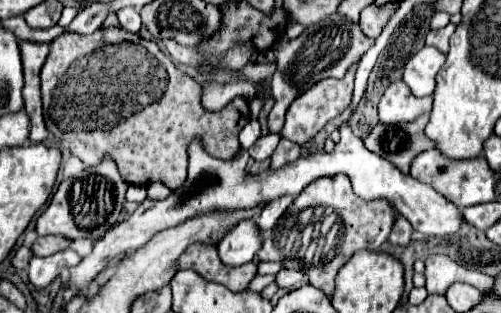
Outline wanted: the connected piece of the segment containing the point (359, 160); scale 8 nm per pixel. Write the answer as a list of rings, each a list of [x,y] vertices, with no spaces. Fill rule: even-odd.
[[[346,124],[340,126],[340,134],[342,134],[342,138],[332,152],[324,152],[324,150],[312,152],[312,154],[300,156],[296,162],[290,162],[278,170],[266,170],[260,174],[250,174],[244,168],[240,168],[240,159],[249,159],[247,150],[241,149],[239,154],[230,160],[220,160],[220,158],[206,154],[200,140],[194,140],[190,144],[188,180],[184,182],[184,186],[174,190],[164,200],[146,198],[128,220],[116,224],[110,232],[106,232],[94,244],[94,250],[86,258],[82,258],[82,262],[78,266],[74,266],[70,270],[70,282],[76,284],[78,294],[86,294],[88,284],[92,280],[96,280],[96,276],[102,270],[106,270],[110,262],[114,262],[112,258],[122,258],[124,254],[130,254],[132,250],[146,246],[148,240],[156,232],[174,228],[174,226],[186,222],[186,218],[190,220],[200,214],[252,210],[252,208],[266,204],[272,198],[278,198],[284,194],[298,196],[312,180],[316,180],[320,176],[332,176],[332,174],[346,174],[352,182],[356,196],[360,196],[362,200],[386,200],[398,214],[402,214],[412,224],[414,230],[418,230],[422,234],[448,236],[460,228],[462,214],[456,210],[456,206],[452,206],[452,202],[448,202],[436,190],[432,190],[432,186],[418,182],[410,174],[402,174],[400,170],[396,170],[396,166],[392,166],[392,162],[370,152],[364,146],[364,142],[360,138],[356,138]]]

